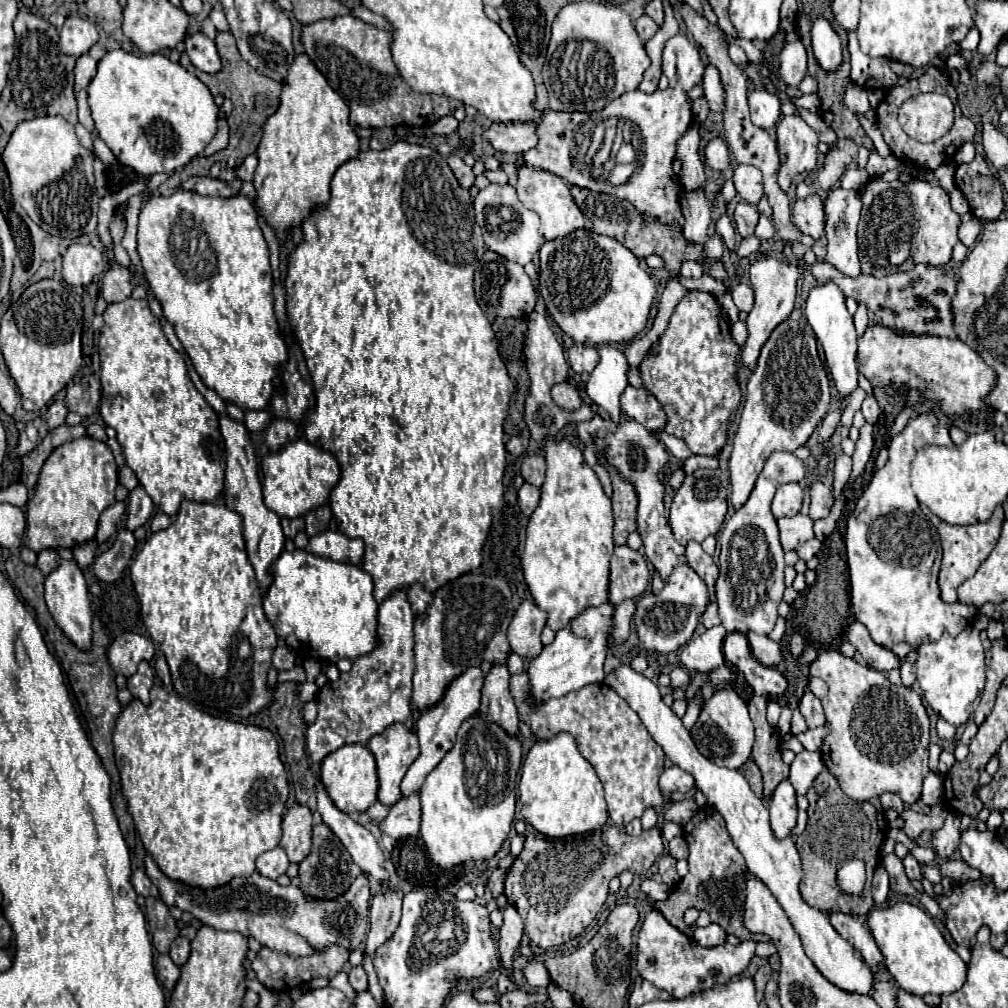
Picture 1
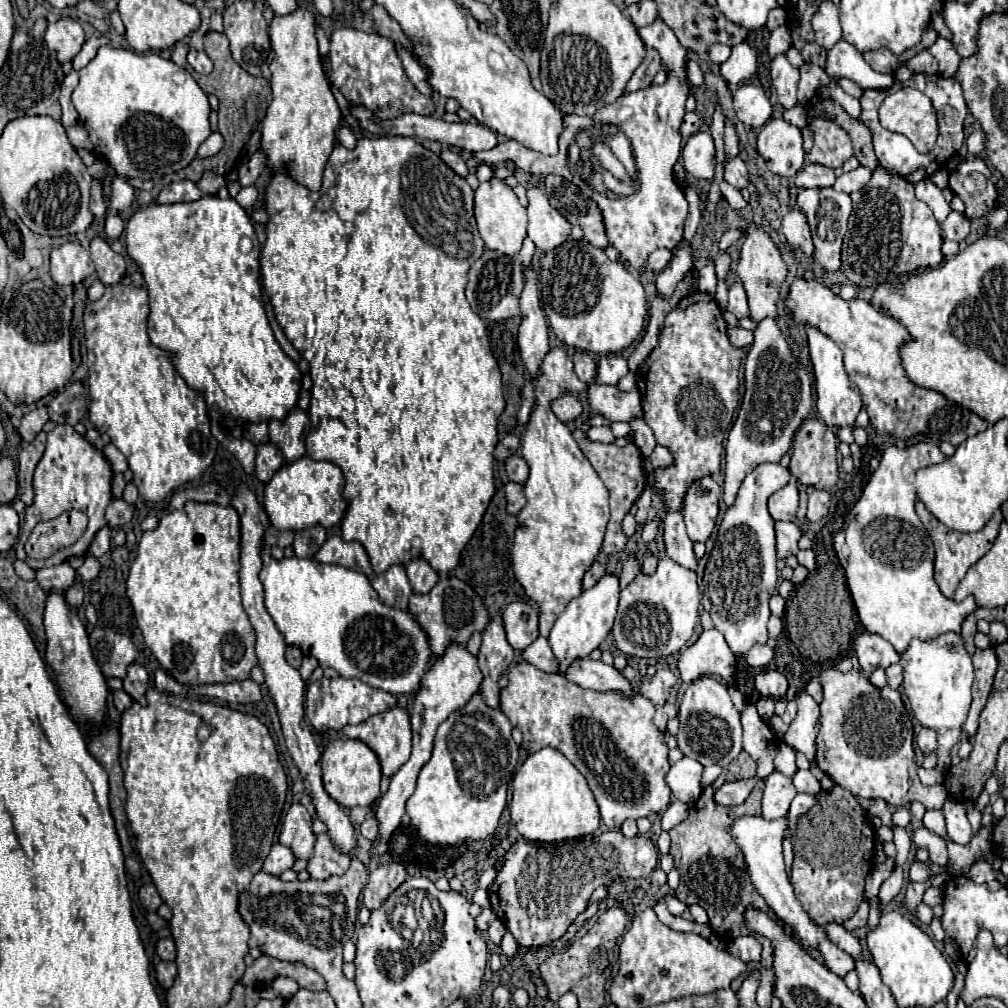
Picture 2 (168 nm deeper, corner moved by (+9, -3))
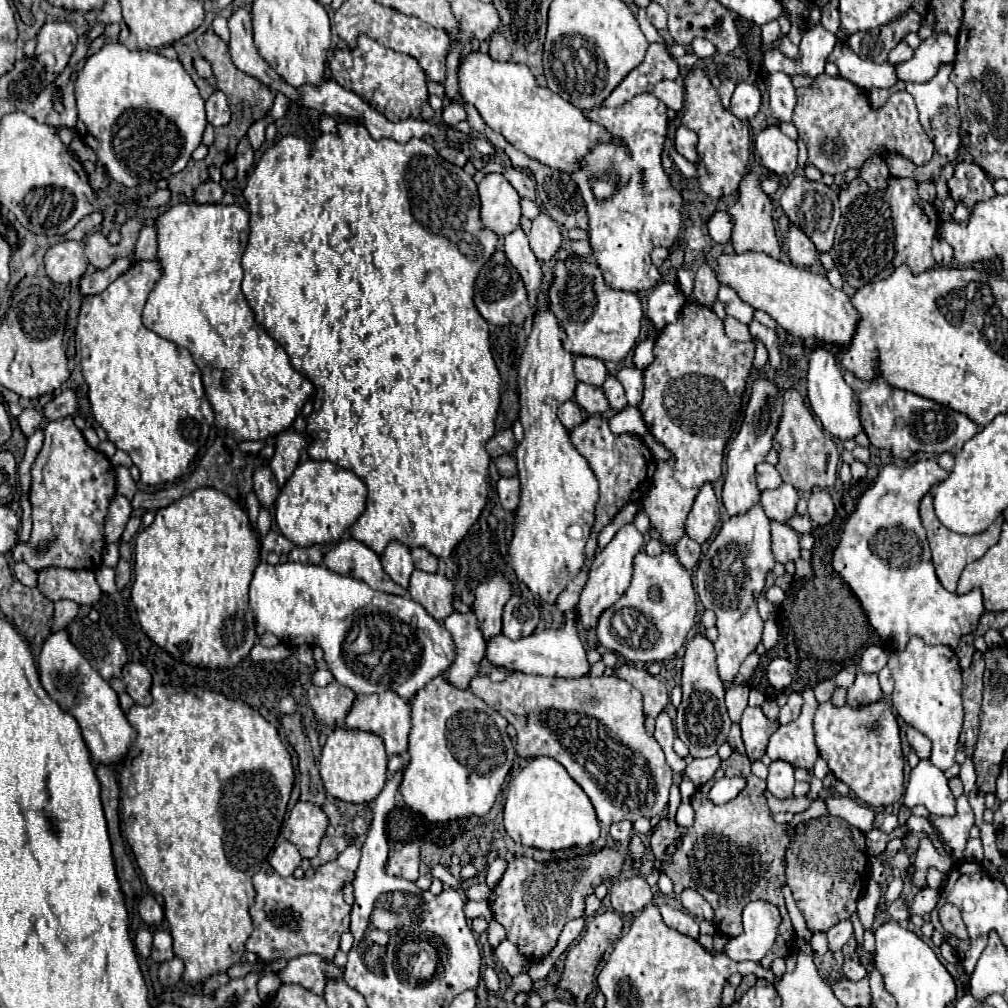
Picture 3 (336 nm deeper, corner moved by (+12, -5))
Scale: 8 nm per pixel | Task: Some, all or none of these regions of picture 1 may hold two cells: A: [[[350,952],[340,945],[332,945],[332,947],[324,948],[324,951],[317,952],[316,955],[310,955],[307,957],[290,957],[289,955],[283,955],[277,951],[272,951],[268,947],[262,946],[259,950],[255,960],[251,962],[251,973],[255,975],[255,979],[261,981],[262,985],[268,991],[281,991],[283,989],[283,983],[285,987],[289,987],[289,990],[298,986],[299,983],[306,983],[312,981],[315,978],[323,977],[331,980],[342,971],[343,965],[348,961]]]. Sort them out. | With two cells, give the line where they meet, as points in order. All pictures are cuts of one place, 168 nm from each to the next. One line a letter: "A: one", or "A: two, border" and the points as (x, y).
A: one

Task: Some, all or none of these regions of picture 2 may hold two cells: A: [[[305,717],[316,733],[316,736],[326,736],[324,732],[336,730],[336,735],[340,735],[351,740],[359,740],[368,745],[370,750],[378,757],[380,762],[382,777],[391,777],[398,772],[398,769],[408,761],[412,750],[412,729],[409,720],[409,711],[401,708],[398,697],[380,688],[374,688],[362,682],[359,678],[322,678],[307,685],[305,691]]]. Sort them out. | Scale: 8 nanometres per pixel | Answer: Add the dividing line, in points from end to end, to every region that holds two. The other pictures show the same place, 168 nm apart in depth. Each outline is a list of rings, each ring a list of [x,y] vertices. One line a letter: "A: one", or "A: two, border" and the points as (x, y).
A: two, border (399, 707), (396, 706), (384, 712), (375, 713), (358, 723), (348, 724), (340, 734)

